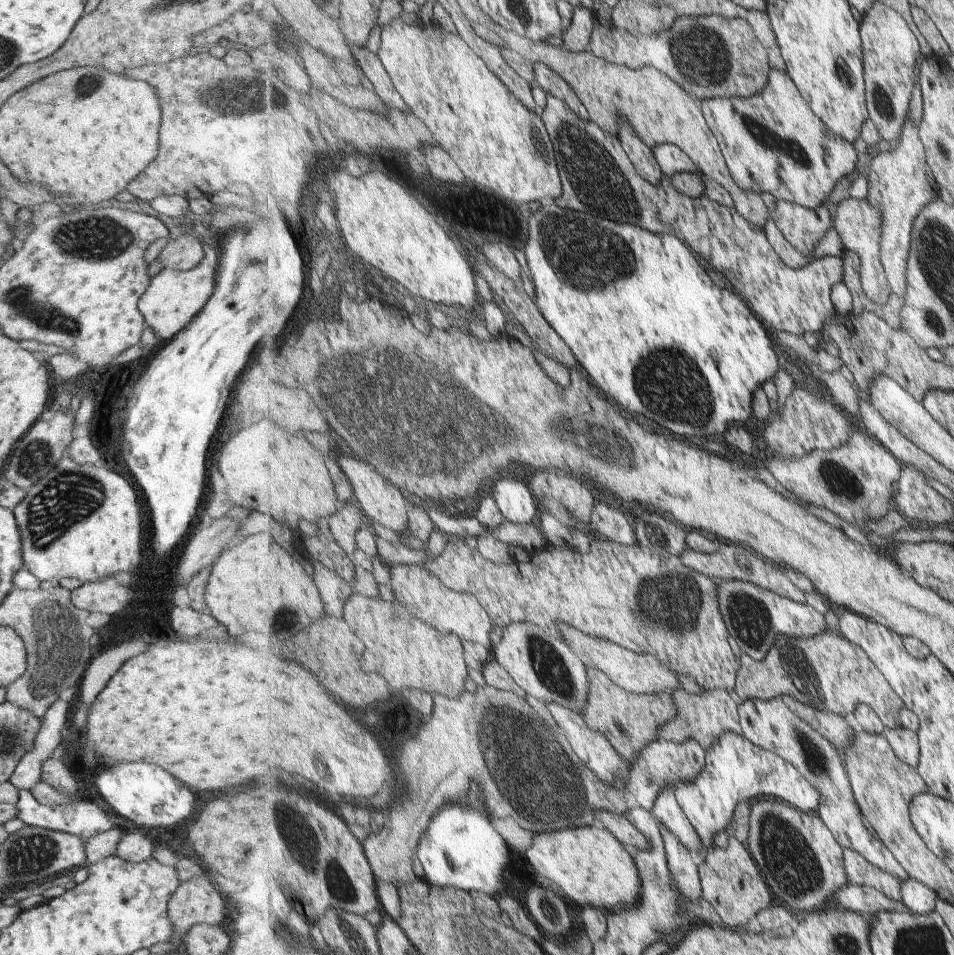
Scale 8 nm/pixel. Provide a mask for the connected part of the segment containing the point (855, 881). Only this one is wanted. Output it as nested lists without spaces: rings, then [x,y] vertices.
[[[846,850],[846,871],[851,885],[873,887],[897,902],[902,900],[902,880],[875,866],[859,852]]]

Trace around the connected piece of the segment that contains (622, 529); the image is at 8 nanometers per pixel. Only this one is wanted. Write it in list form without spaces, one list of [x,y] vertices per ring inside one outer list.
[[[597,504],[592,512],[591,532],[594,535],[603,536],[622,545],[639,545],[636,530],[633,530],[631,522],[623,516],[623,512],[607,506]]]

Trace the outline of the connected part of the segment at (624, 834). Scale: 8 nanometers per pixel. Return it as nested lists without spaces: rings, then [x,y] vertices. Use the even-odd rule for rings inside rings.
[[[599,810],[596,814],[597,824],[612,832],[625,846],[635,849],[648,849],[650,842],[627,818],[608,810]]]

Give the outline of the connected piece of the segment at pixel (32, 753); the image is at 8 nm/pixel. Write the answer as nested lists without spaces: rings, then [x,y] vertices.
[[[63,698],[51,699],[50,706],[43,715],[42,721],[40,722],[37,734],[32,740],[31,746],[27,749],[27,752],[18,760],[17,766],[13,769],[11,776],[8,778],[8,782],[11,783],[15,788],[24,788],[29,790],[40,778],[40,766],[44,764],[44,761],[55,756],[53,749],[59,742],[59,730],[63,726],[67,714],[67,701]]]

